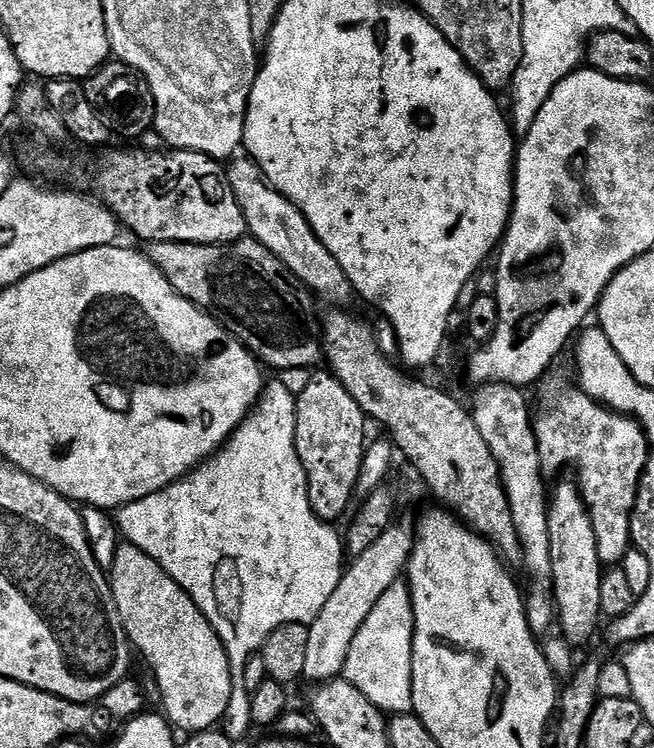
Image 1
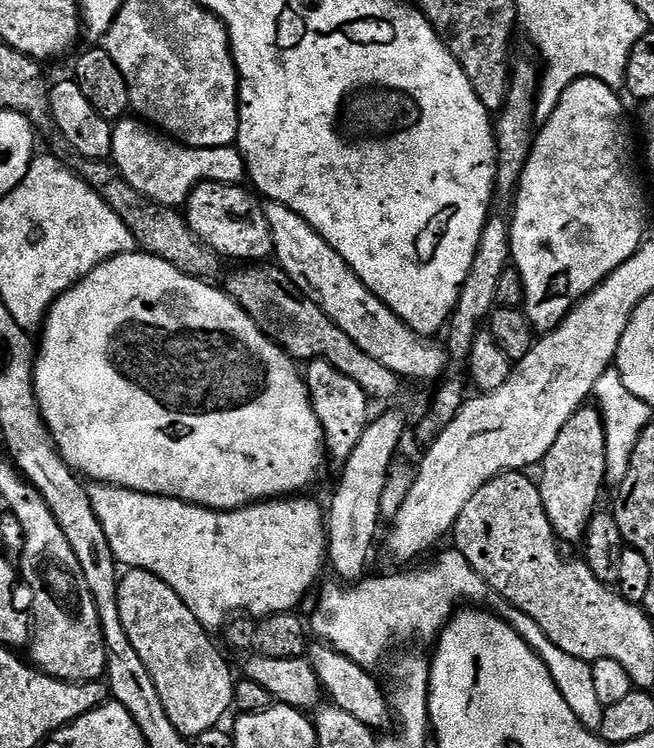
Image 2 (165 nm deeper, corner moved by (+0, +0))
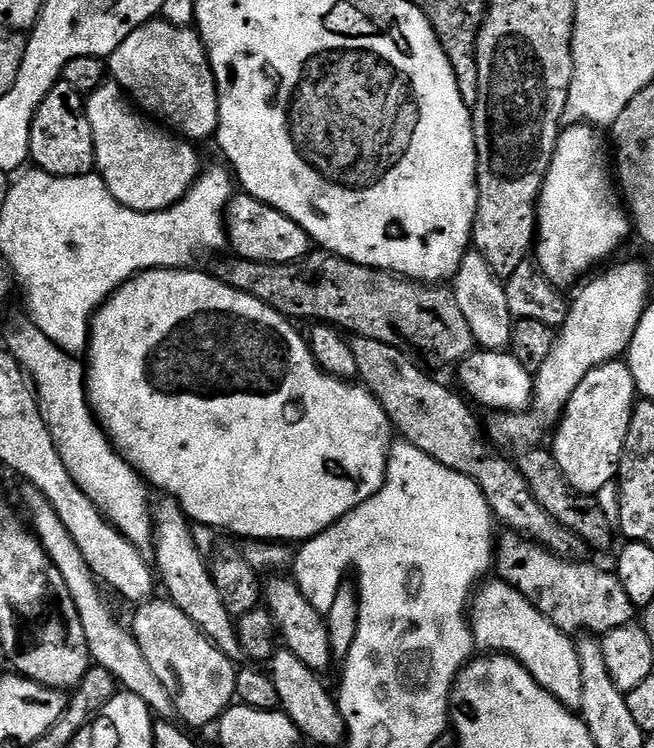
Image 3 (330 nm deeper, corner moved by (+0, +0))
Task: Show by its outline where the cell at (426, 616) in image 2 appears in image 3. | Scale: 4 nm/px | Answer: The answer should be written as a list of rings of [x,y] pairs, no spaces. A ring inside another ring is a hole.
[[[499,578],[481,583],[470,601],[470,627],[473,645],[481,653],[512,656],[558,702],[573,710],[582,706],[582,666],[578,666],[577,641],[569,633],[560,632],[514,586]]]

